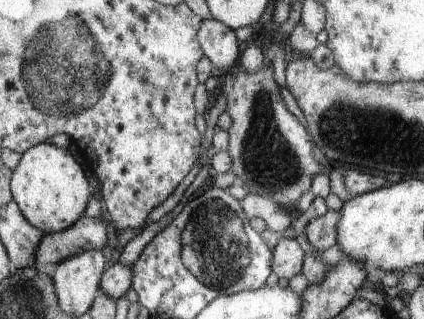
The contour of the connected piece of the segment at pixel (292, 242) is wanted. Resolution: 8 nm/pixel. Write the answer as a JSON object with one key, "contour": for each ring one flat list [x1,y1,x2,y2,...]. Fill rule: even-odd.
{"contour":[[285,234,271,252,274,274,279,279,290,280,301,273,306,254,301,250,295,237]]}

